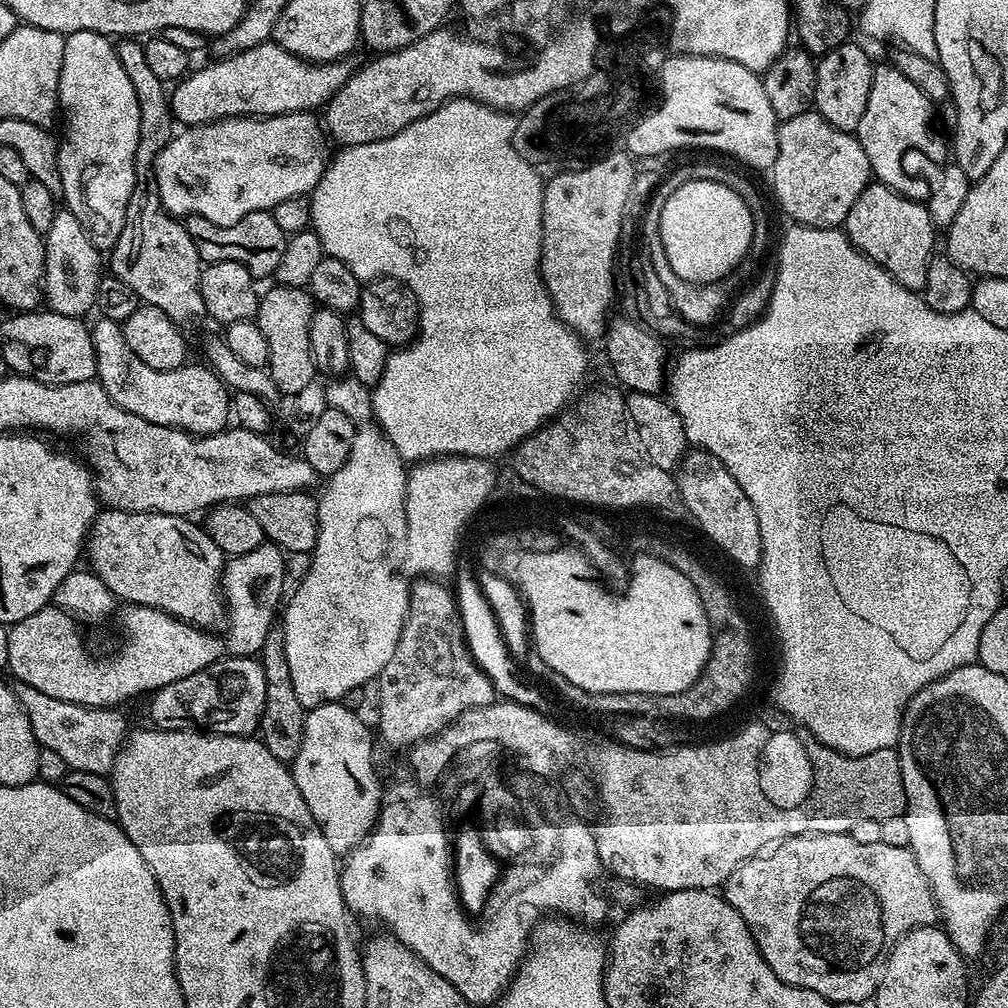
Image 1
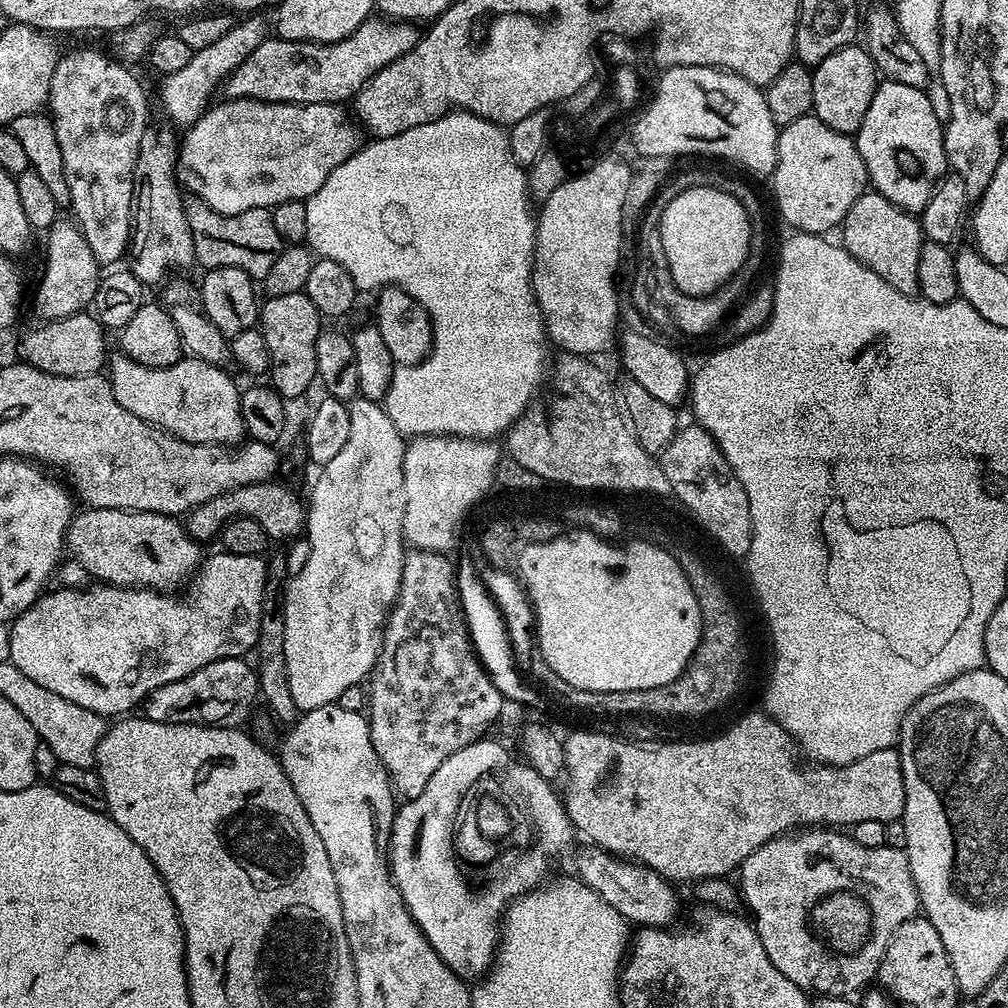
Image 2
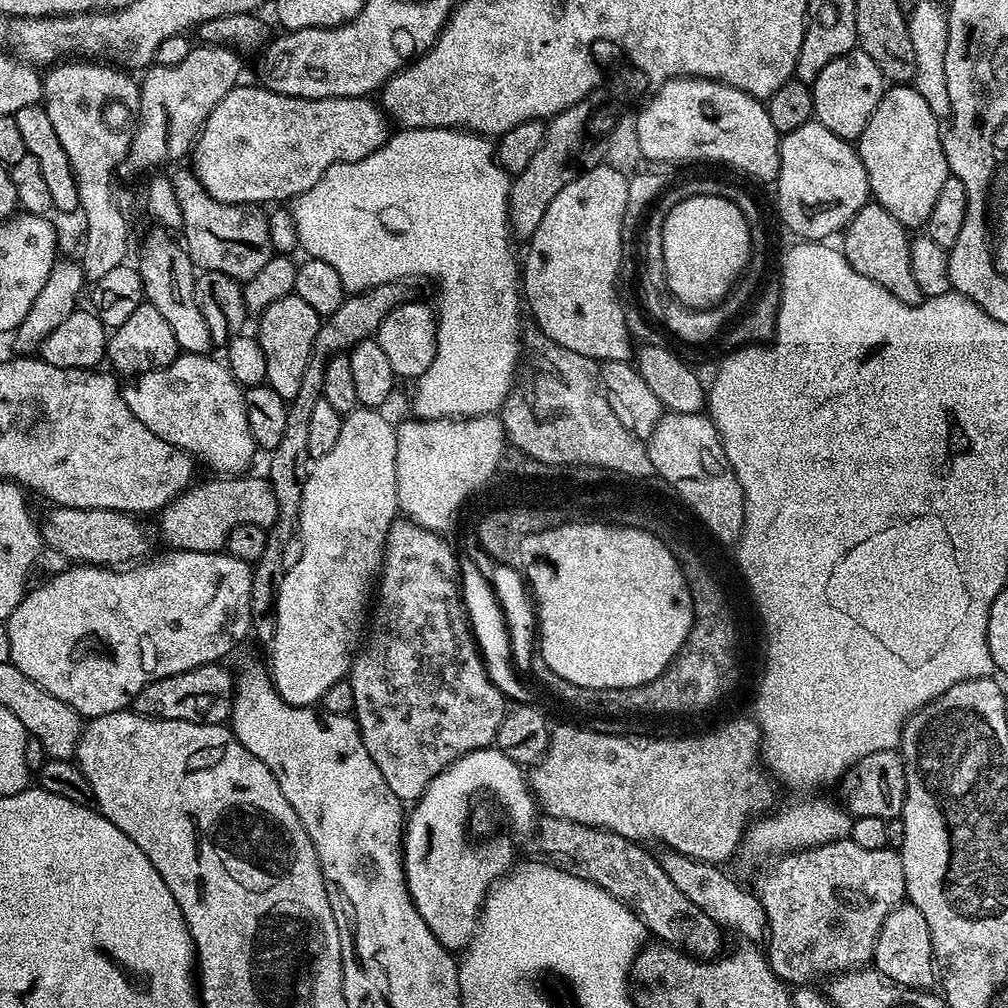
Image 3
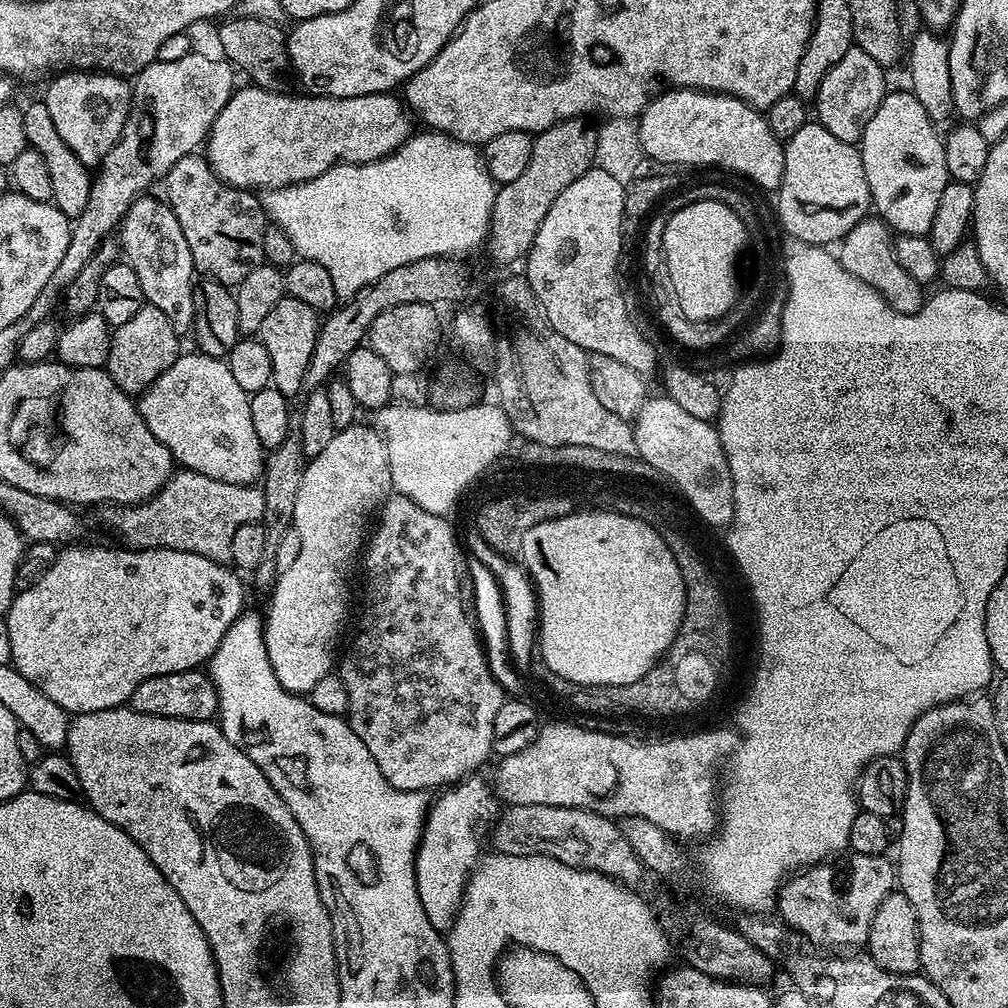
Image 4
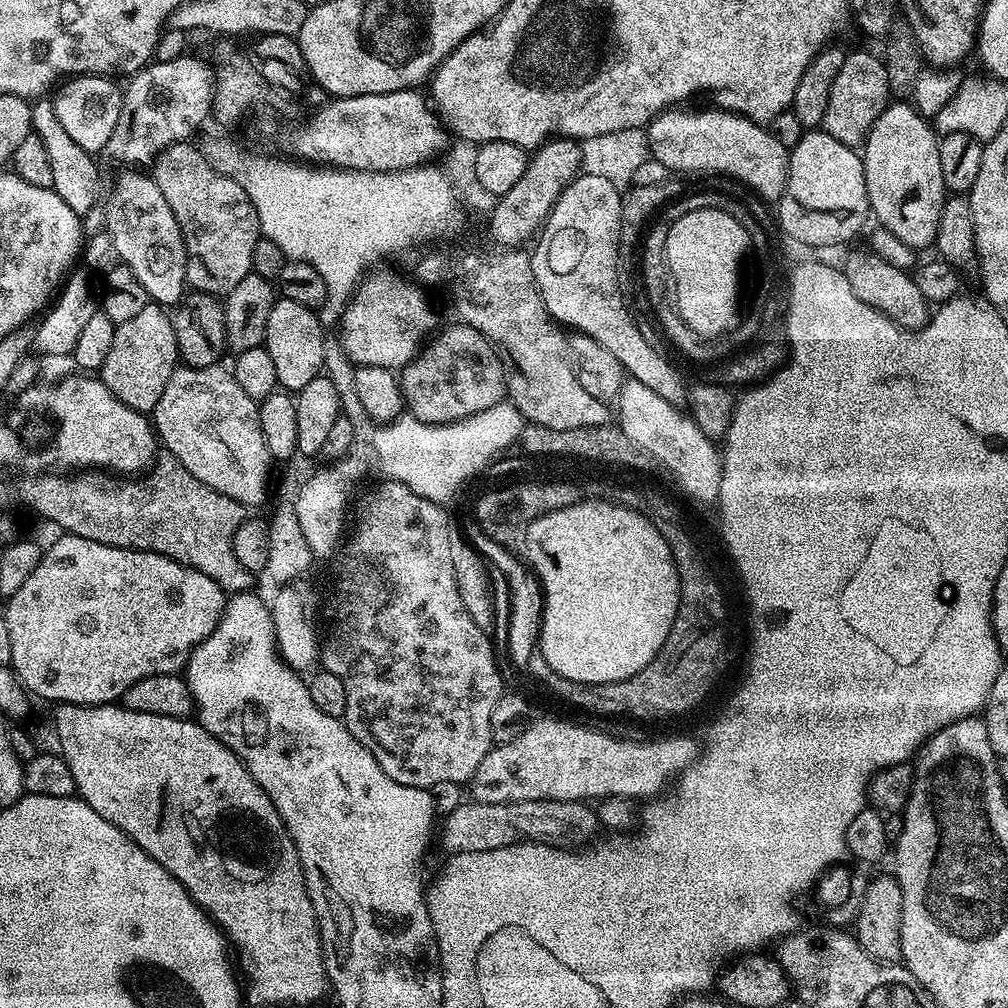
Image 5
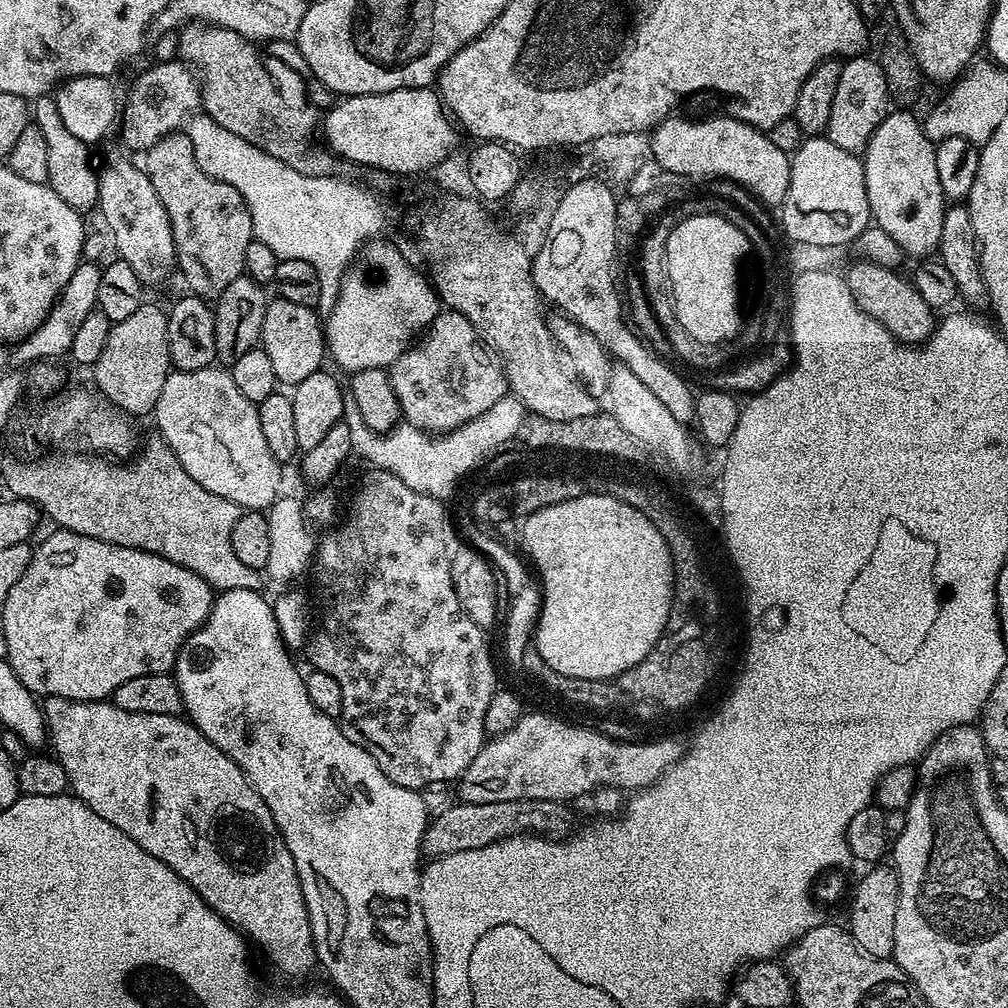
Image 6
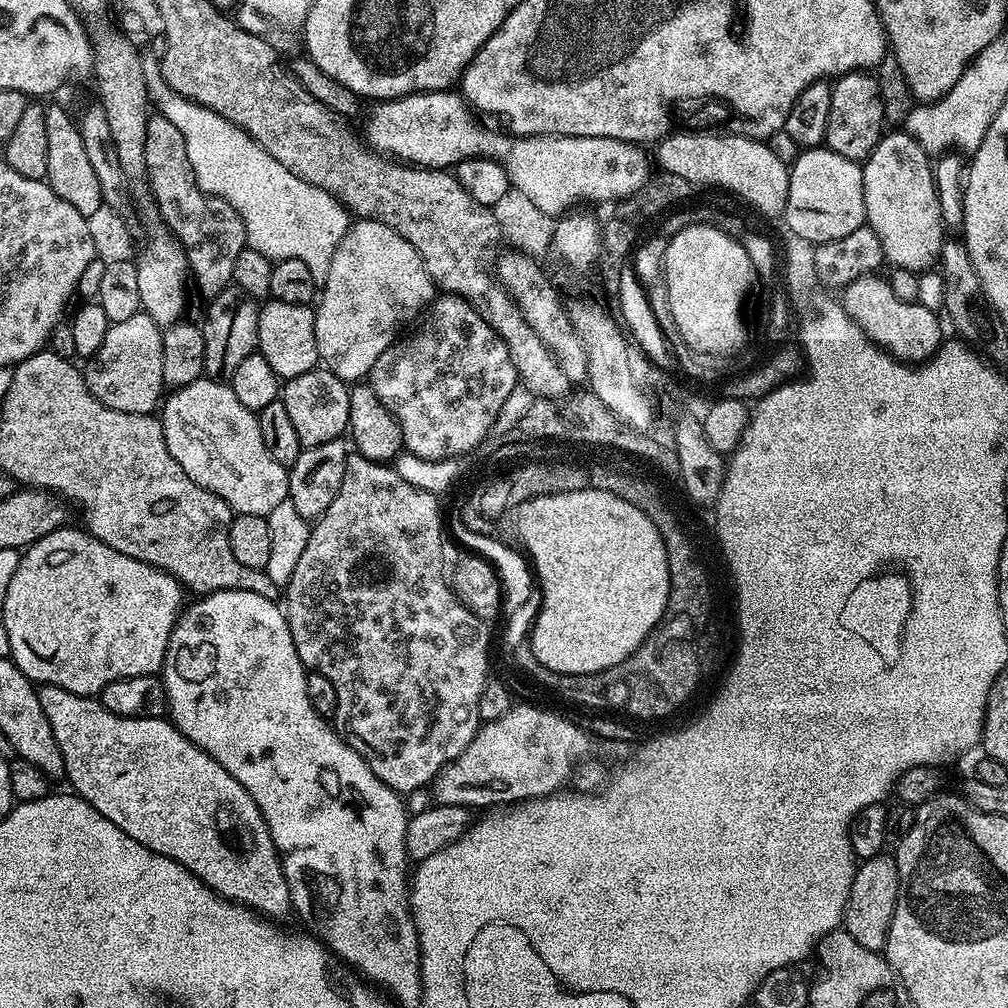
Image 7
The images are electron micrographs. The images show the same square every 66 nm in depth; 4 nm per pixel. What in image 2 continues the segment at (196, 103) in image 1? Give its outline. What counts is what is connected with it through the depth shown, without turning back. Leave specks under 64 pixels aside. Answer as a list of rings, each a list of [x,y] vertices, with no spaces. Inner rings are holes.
[[[369,18],[354,30],[354,34],[333,44],[269,38],[228,75],[227,95],[275,104],[340,104],[351,101],[356,91],[382,70],[382,66],[409,52],[420,40],[421,33],[412,28],[415,27],[408,22]]]

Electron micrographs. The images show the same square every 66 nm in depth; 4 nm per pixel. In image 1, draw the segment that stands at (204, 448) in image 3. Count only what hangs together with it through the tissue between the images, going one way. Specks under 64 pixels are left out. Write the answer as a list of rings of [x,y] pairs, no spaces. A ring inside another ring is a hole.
[[[97,319],[97,324],[91,325],[92,341],[96,351],[96,379],[110,394],[110,398],[122,410],[130,414],[138,414],[138,418],[146,418],[146,422],[154,422],[158,426],[181,428],[183,432],[191,432],[193,436],[209,436],[215,432],[222,432],[230,424],[230,392],[216,377],[215,372],[203,363],[192,364],[186,362],[181,368],[174,370],[154,370],[154,366],[146,366],[130,346],[126,346],[124,329],[117,321]]]

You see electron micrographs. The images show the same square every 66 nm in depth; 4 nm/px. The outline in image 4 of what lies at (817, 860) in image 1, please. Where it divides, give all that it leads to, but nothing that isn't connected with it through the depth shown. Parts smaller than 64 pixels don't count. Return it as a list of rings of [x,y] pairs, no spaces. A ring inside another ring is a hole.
[[[853,855],[848,868],[848,881],[841,890],[836,885],[836,876],[827,863],[803,869],[780,885],[778,893],[779,919],[794,931],[801,932],[812,944],[821,944],[824,950],[856,950],[867,945],[870,922],[878,906],[897,887],[898,872],[887,860],[887,855]]]

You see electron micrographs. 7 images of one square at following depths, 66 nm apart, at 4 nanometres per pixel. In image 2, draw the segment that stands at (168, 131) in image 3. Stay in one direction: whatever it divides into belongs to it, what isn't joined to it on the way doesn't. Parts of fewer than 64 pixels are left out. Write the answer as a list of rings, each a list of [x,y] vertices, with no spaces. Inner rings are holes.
[[[248,14],[243,18],[237,19],[218,42],[213,42],[211,46],[206,46],[206,50],[198,50],[192,53],[190,62],[182,66],[182,70],[174,70],[174,74],[164,76],[160,84],[160,104],[164,107],[164,112],[173,125],[190,126],[201,116],[203,112],[208,111],[212,95],[216,92],[216,87],[223,85],[234,69],[246,62],[250,54],[264,40],[269,39],[270,24],[263,20],[260,14]]]

